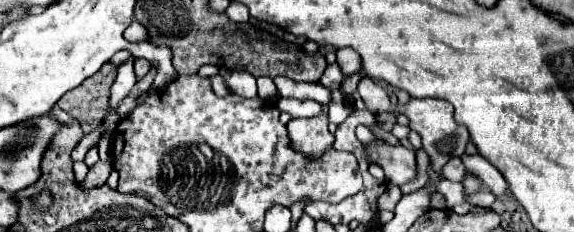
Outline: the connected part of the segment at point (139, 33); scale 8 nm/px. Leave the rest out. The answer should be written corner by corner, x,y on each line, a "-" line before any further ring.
133,21
127,29
125,29
125,33
123,33
123,37
129,41
129,43
139,43
139,41
147,41
147,29
139,23
139,21

